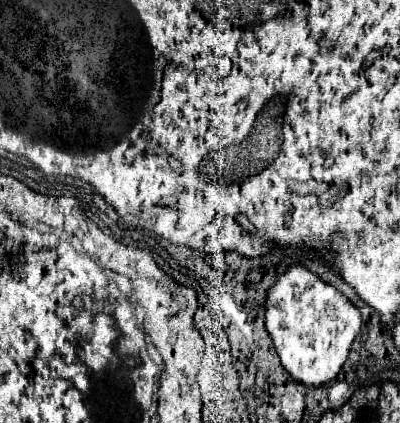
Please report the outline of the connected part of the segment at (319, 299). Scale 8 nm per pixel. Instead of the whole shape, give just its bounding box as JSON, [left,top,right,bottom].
[265,265,361,385]

